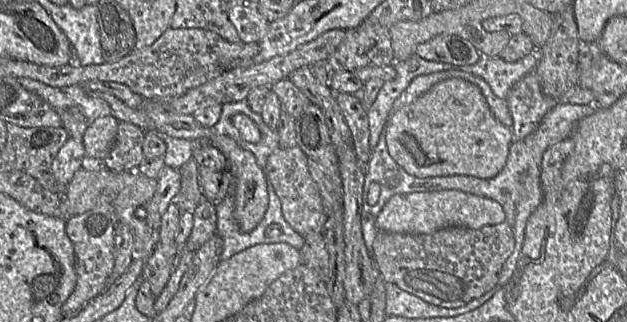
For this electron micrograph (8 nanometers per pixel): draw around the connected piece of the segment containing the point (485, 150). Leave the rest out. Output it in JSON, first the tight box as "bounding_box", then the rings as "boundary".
{"bounding_box":[384,78,514,178],"boundary":[[[457,78],[435,84],[413,102],[397,110],[387,120],[384,136],[394,161],[408,174],[418,178],[451,175],[493,178],[504,168],[514,141],[511,127],[495,118],[480,88]]]}

